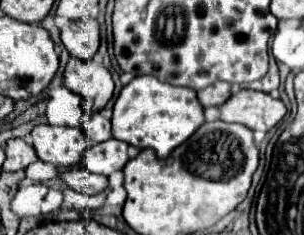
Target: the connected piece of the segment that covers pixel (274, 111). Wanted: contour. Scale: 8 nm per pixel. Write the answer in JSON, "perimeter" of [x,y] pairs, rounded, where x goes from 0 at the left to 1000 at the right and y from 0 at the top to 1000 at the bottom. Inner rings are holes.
{"perimeter":[[[786,379],[747,438],[720,455],[720,506],[747,523],[793,523],[826,557],[891,557],[944,481],[924,421],[898,421],[878,396]]]}

